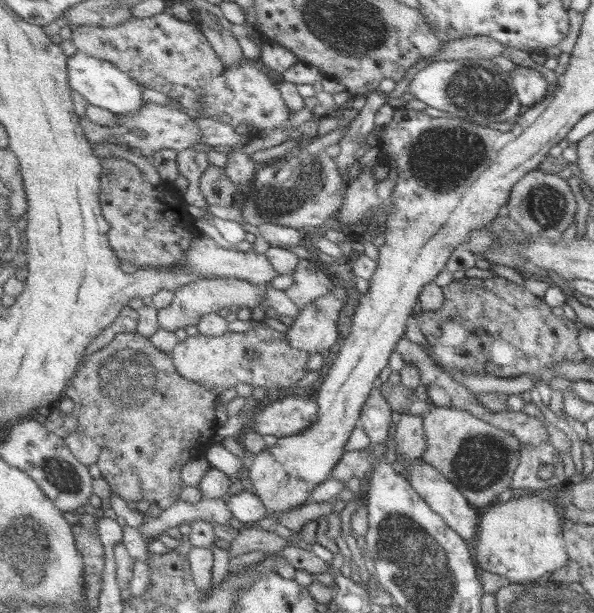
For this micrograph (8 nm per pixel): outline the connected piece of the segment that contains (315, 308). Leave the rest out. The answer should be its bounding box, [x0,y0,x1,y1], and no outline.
[287,273,347,354]

